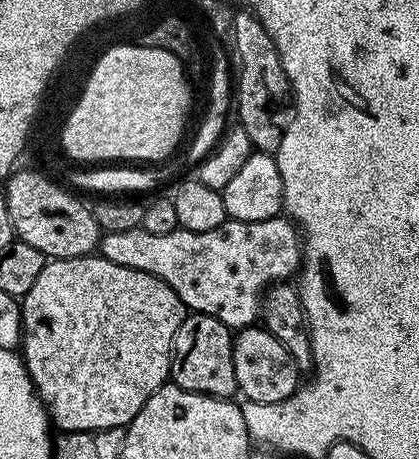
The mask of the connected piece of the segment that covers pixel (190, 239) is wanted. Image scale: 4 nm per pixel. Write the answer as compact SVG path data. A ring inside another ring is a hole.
M279 216L255 222L227 220L208 232L179 228L168 232L168 236L156 236L141 228L103 233L100 254L112 264L148 272L167 282L187 311L216 316L237 332L259 321L260 299L265 291L299 273L303 242L289 217Z

